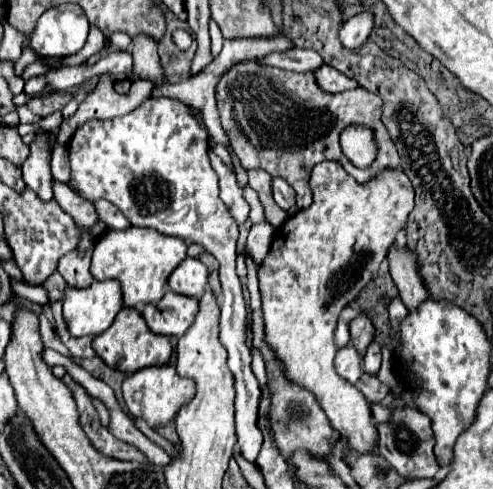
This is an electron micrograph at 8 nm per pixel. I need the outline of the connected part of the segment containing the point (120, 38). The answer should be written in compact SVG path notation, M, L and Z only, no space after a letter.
M120 31L114 33L110 37L110 41L111 45L109 46L109 48L103 48L98 54L96 54L95 56L91 56L86 61L86 64L92 66L96 62L98 62L103 56L106 56L110 53L126 50L132 42L131 38L127 34Z

